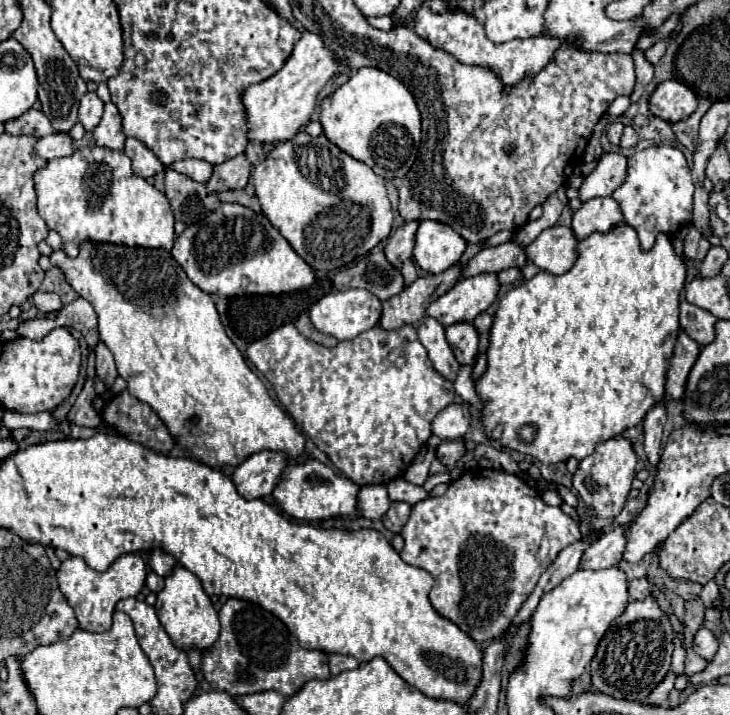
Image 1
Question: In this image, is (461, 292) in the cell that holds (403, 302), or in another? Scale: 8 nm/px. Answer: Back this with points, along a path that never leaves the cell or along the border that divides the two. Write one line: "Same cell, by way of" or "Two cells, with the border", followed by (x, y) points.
Two cells, with the border (426, 317), (429, 304), (438, 297), (441, 297), (445, 292), (448, 292), (460, 279)

